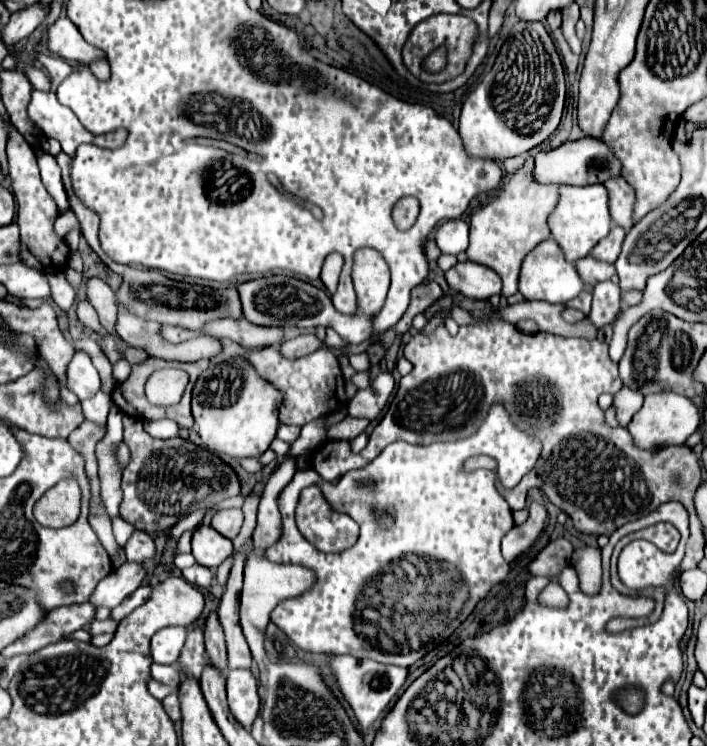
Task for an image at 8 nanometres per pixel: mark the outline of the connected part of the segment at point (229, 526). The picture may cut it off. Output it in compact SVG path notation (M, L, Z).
M221 509L215 511L211 517L211 527L217 529L227 539L235 539L243 525L243 511L241 509Z

